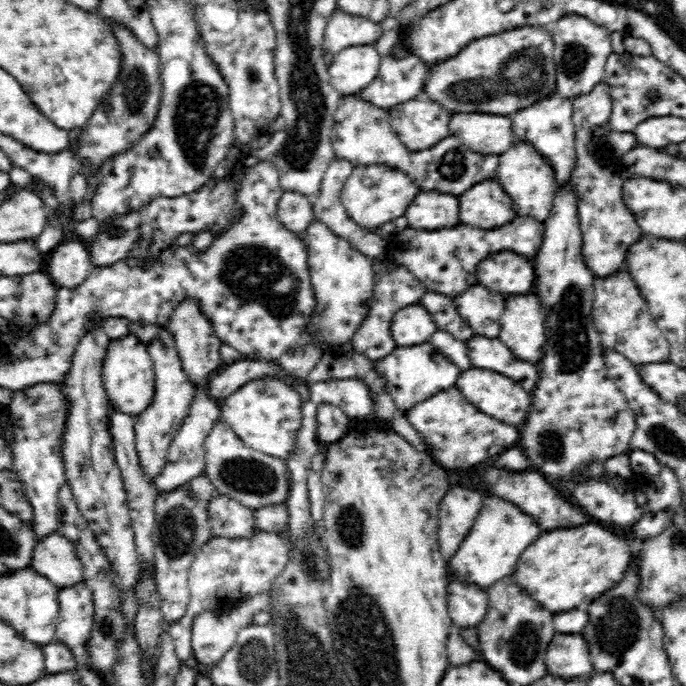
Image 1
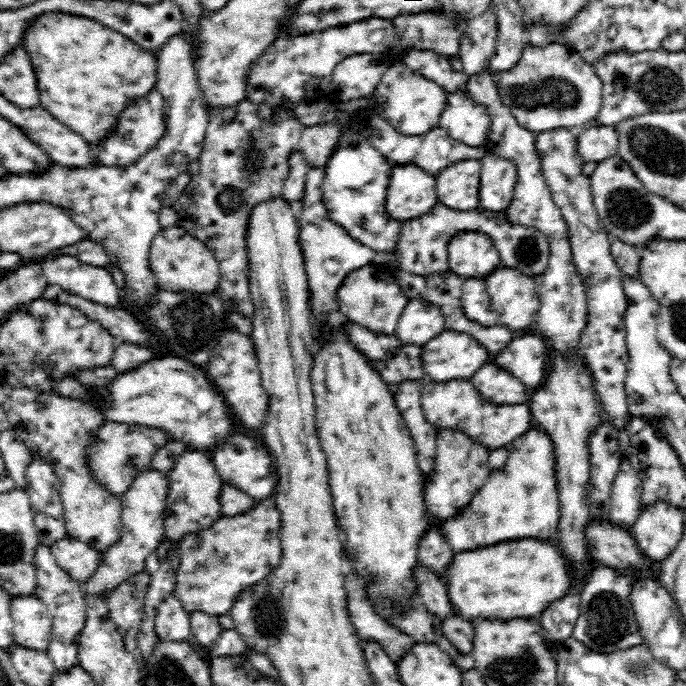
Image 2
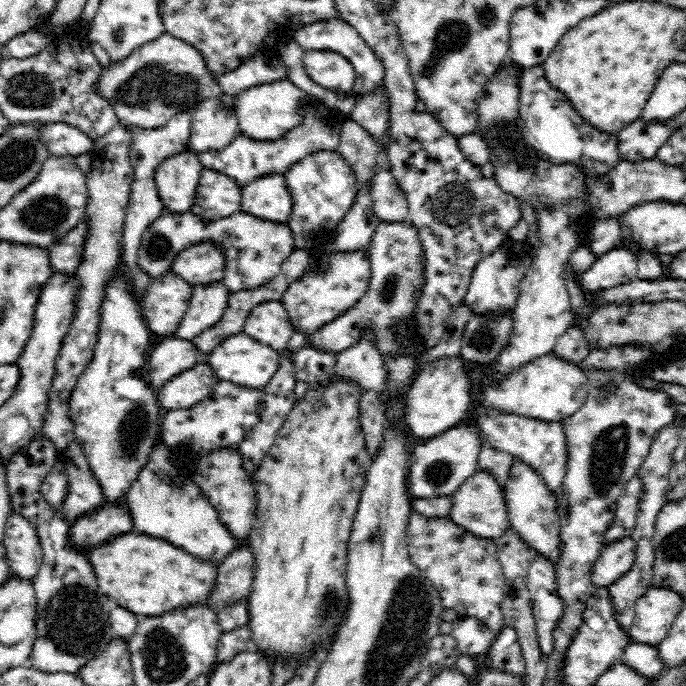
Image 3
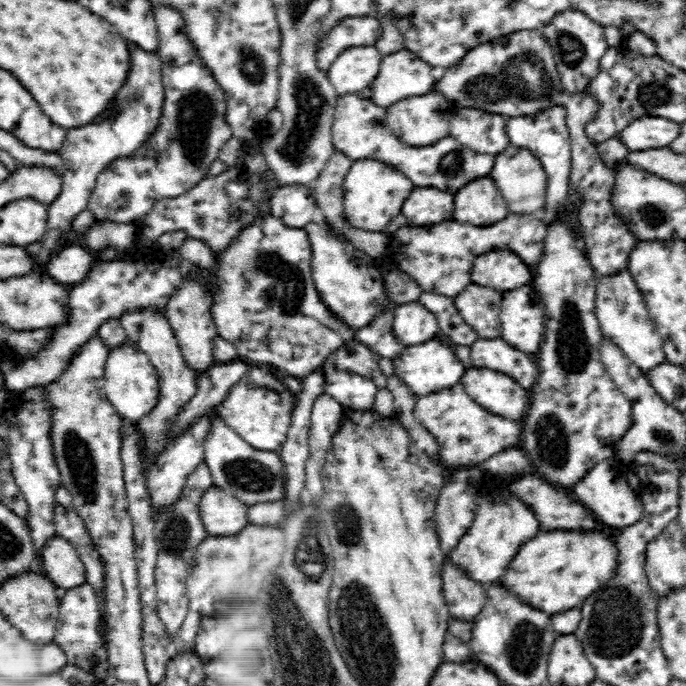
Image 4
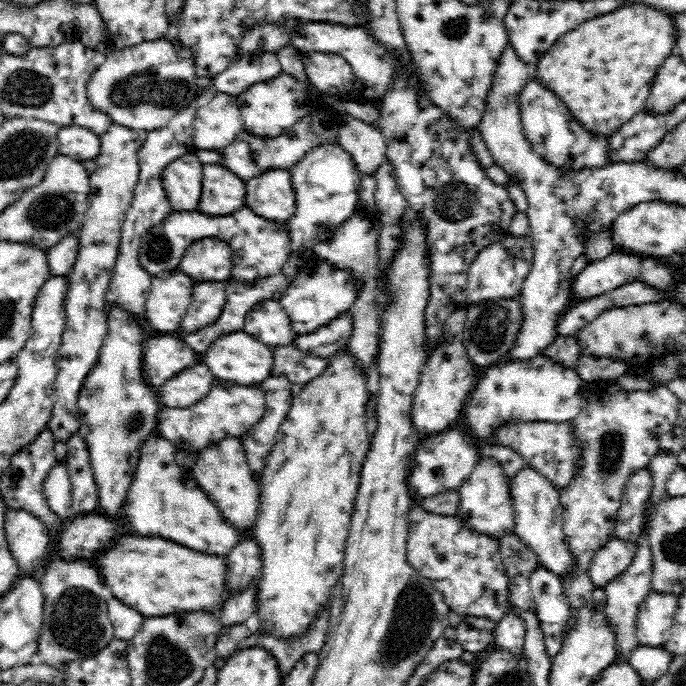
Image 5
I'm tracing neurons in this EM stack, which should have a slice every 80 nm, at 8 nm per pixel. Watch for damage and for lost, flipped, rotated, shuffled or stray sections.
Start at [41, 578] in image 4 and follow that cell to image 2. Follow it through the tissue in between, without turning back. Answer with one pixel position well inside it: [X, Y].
[32, 627]

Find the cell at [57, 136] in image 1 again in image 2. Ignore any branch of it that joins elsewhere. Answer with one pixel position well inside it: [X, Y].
[15, 77]

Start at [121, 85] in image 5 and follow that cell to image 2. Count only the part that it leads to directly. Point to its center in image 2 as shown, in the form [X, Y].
[550, 89]

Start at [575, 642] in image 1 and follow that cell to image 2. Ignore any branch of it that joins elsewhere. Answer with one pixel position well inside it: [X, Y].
[635, 677]

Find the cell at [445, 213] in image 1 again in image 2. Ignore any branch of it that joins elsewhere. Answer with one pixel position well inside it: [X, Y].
[412, 193]

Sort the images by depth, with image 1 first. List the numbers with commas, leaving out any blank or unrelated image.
1, 4, 3, 5, 2

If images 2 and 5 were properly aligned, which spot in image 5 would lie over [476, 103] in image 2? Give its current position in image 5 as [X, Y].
[209, 103]

